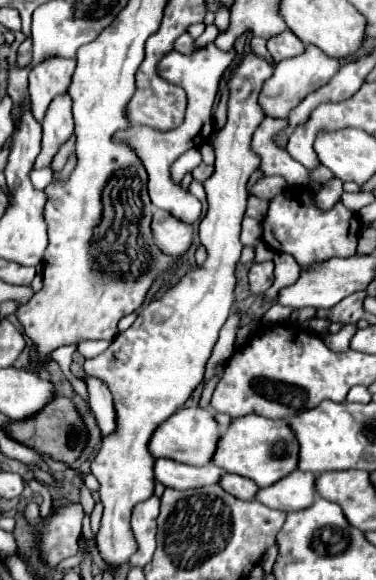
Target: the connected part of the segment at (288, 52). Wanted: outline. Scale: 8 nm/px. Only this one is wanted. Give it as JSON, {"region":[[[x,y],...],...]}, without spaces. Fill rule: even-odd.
{"region":[[[286,29],[284,33],[278,33],[276,37],[268,39],[268,51],[270,51],[272,59],[278,63],[282,59],[296,57],[298,53],[302,53],[304,51],[304,43],[290,29]]]}

